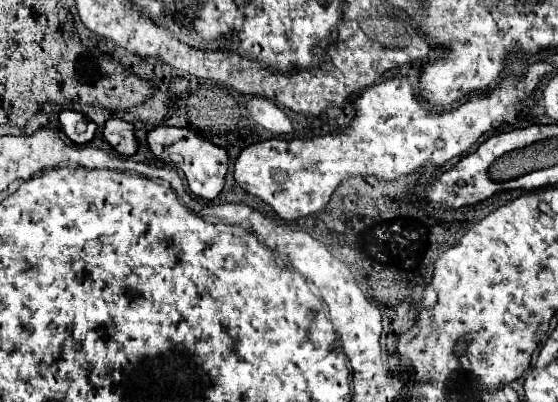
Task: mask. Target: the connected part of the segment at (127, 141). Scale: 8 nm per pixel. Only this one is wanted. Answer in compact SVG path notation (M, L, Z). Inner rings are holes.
M109 119L103 129L103 139L121 155L133 155L137 151L137 141L133 135L133 125L121 119Z

